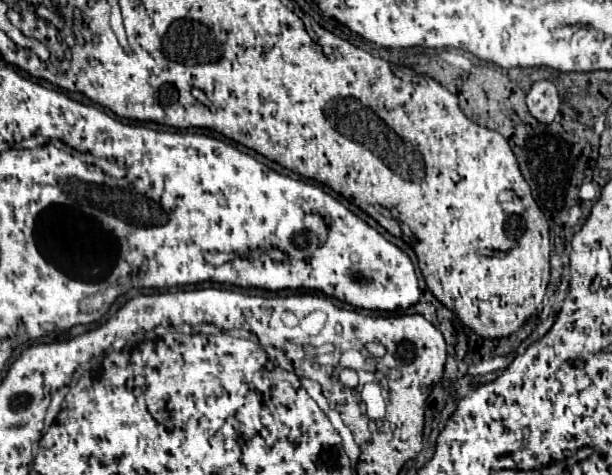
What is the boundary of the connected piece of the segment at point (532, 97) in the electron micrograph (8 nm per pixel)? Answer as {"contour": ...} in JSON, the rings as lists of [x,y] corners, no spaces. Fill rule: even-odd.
{"contour":[[[548,80],[534,82],[530,92],[526,94],[526,104],[528,104],[530,114],[538,122],[550,124],[556,118],[556,114],[560,112],[560,96],[558,96],[556,86]]]}

